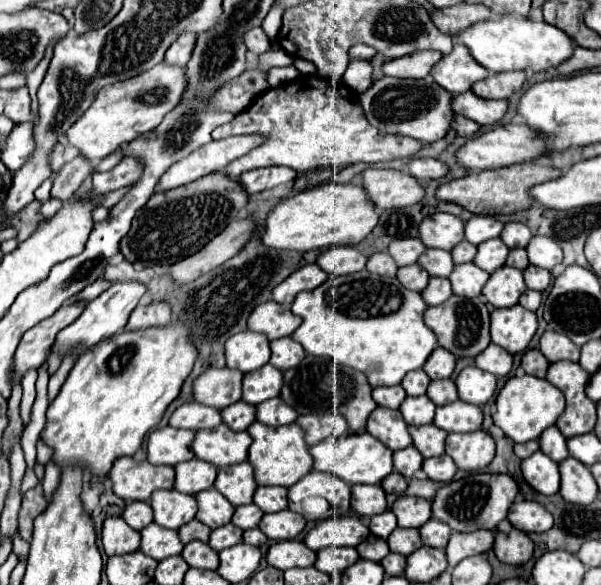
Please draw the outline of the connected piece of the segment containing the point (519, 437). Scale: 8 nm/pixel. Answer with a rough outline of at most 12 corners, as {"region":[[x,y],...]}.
{"region":[[511,377],[493,423],[515,443],[539,439],[565,409],[547,379]]}

